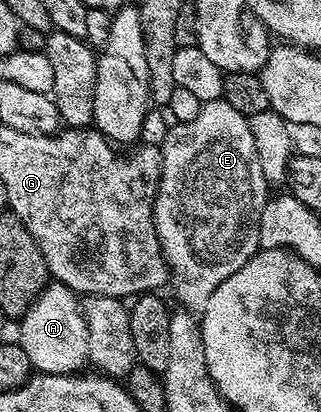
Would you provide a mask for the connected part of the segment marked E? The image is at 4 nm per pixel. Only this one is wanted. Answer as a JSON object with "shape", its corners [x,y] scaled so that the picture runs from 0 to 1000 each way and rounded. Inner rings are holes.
{"shape":[[[695,243],[632,250],[620,265],[589,296],[555,299],[505,342],[498,451],[474,495],[492,592],[530,658],[530,704],[548,711],[551,735],[607,767],[632,765],[667,699],[704,670],[729,670],[813,604],[816,505],[841,478],[841,444],[816,417],[769,284]]]}

